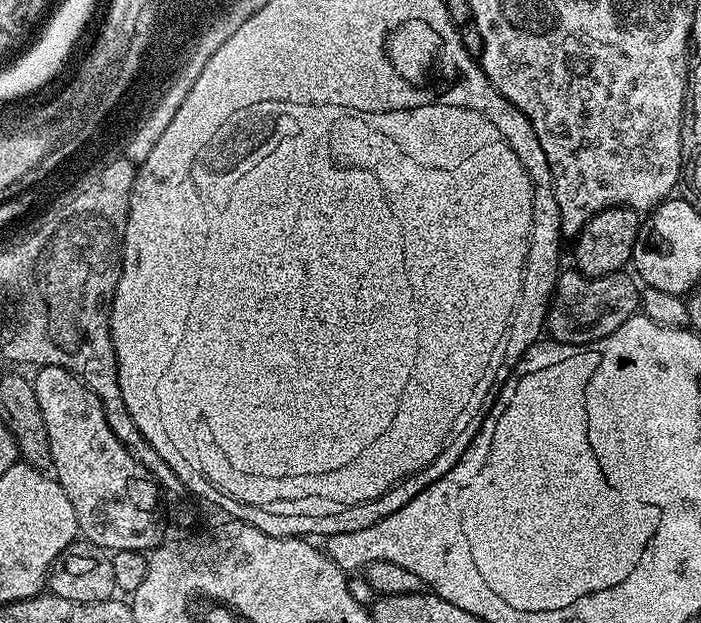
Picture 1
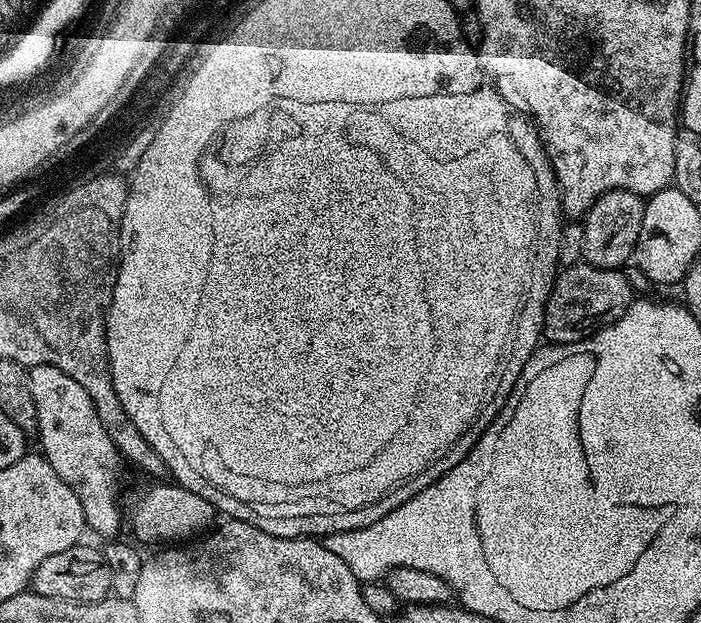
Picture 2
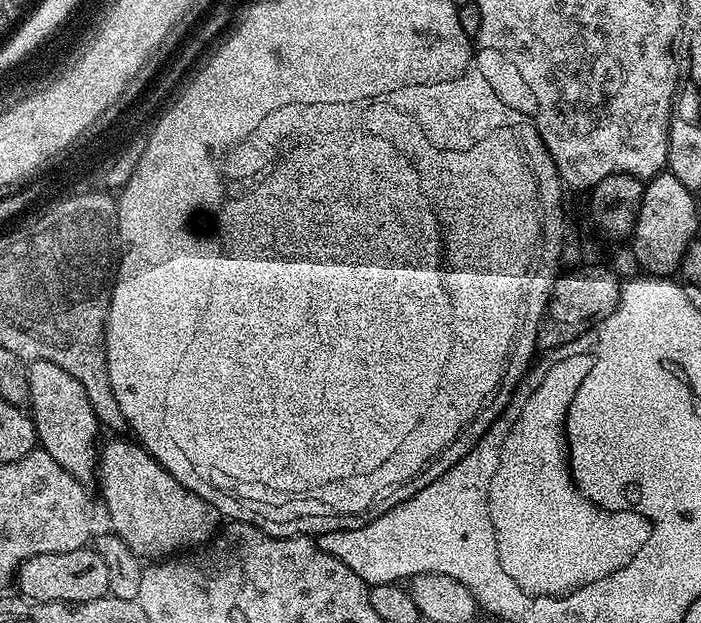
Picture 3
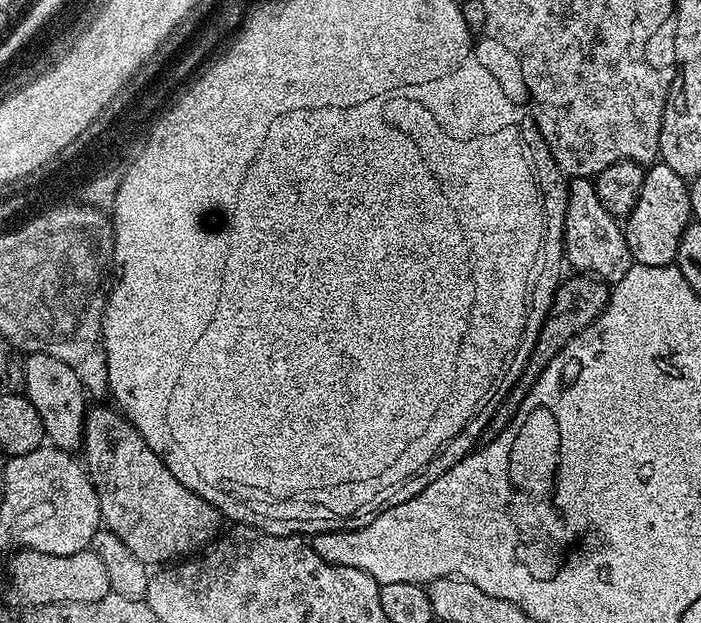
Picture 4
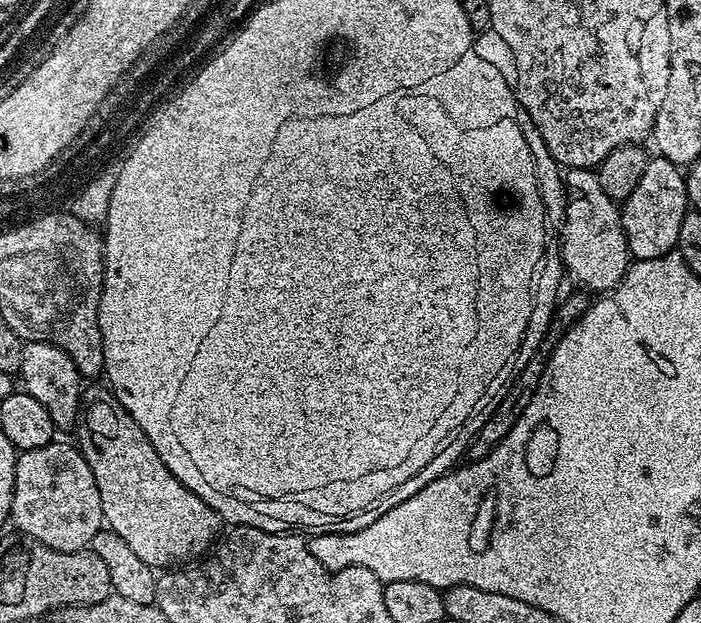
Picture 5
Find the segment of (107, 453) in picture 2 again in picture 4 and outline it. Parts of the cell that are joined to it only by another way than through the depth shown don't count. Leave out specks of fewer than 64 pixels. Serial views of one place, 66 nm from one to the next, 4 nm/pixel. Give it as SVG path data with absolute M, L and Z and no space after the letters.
M28 354L23 357L23 361L22 392L32 403L34 410L38 410L38 418L42 418L47 443L53 448L79 449L84 438L86 393L74 370L70 370L66 362L58 362L58 358L50 358L50 354Z

